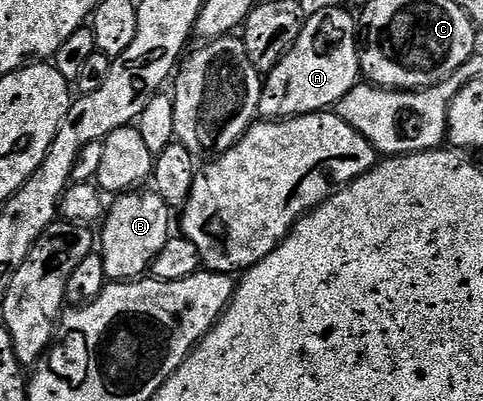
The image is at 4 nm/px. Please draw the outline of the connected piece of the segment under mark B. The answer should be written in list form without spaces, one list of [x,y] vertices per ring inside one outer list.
[[[128,191],[120,193],[106,206],[101,222],[103,230],[97,233],[97,245],[101,250],[104,275],[108,282],[133,281],[142,278],[150,270],[151,261],[161,251],[168,237],[172,236],[173,210],[154,191]]]

